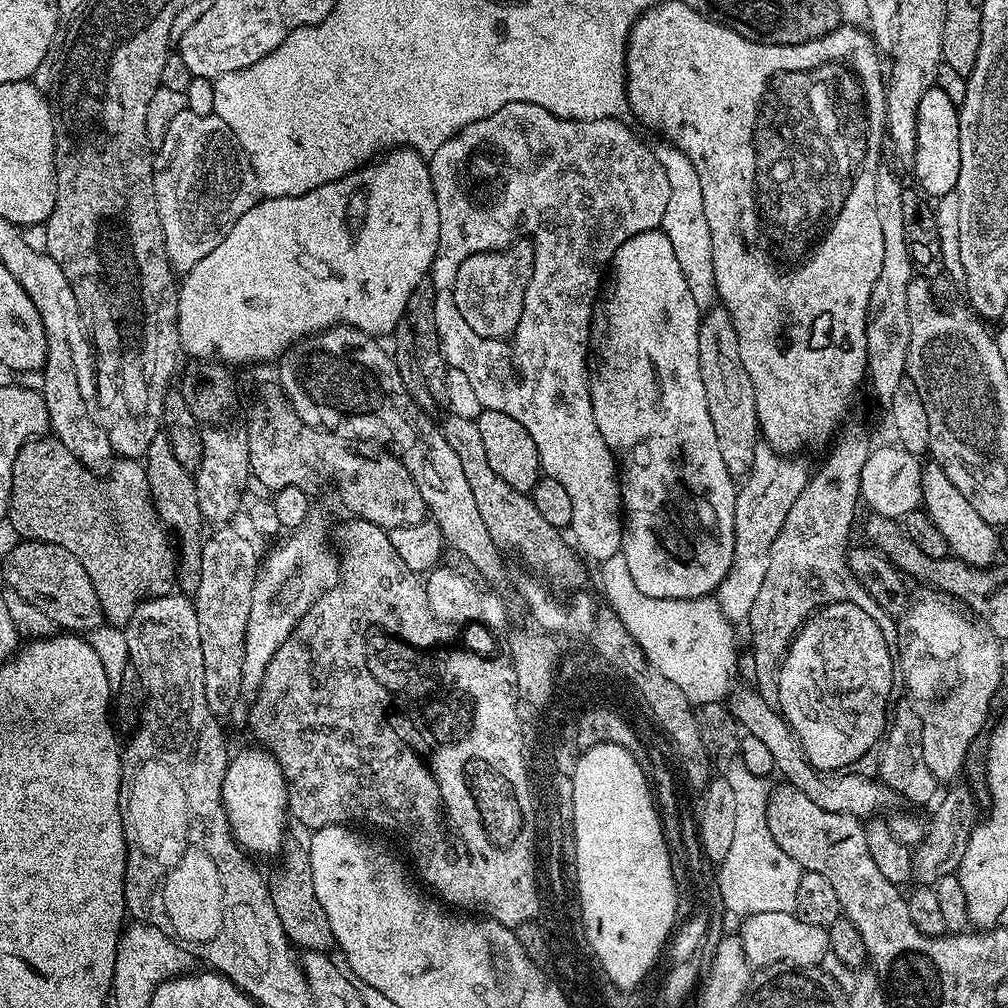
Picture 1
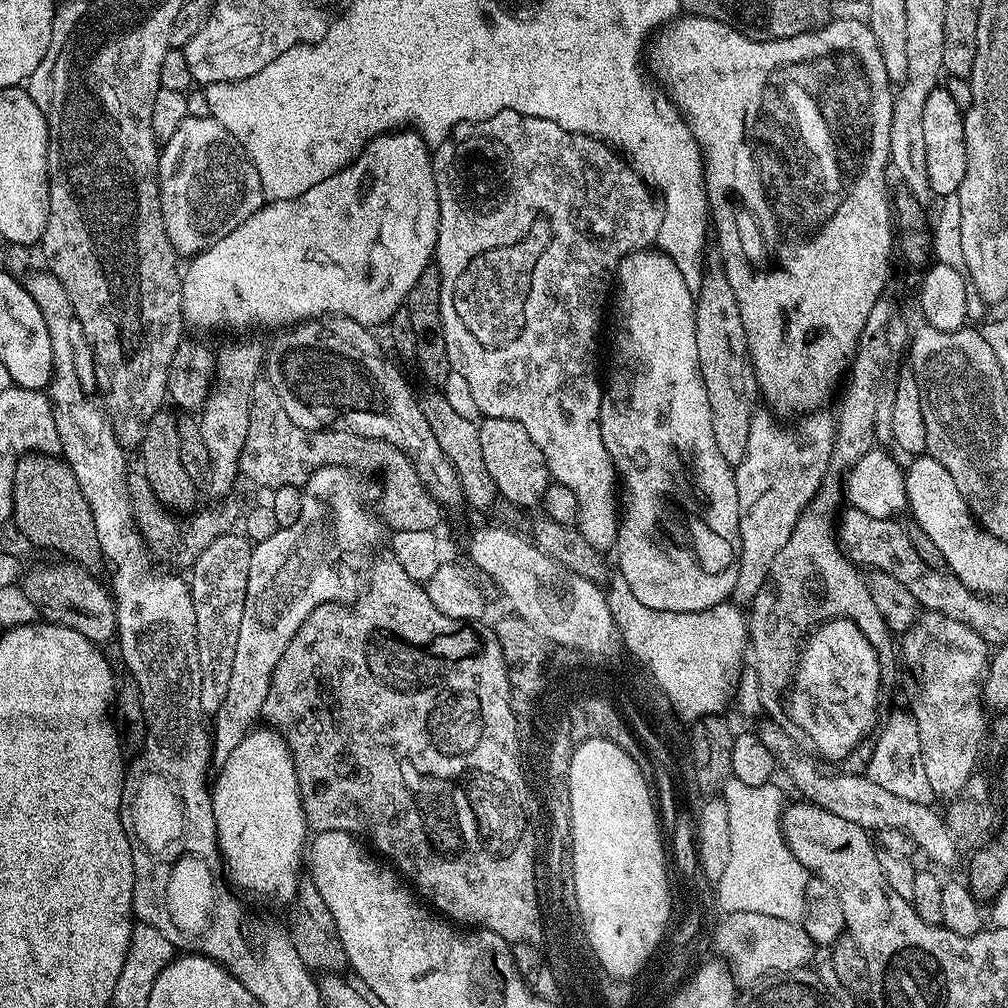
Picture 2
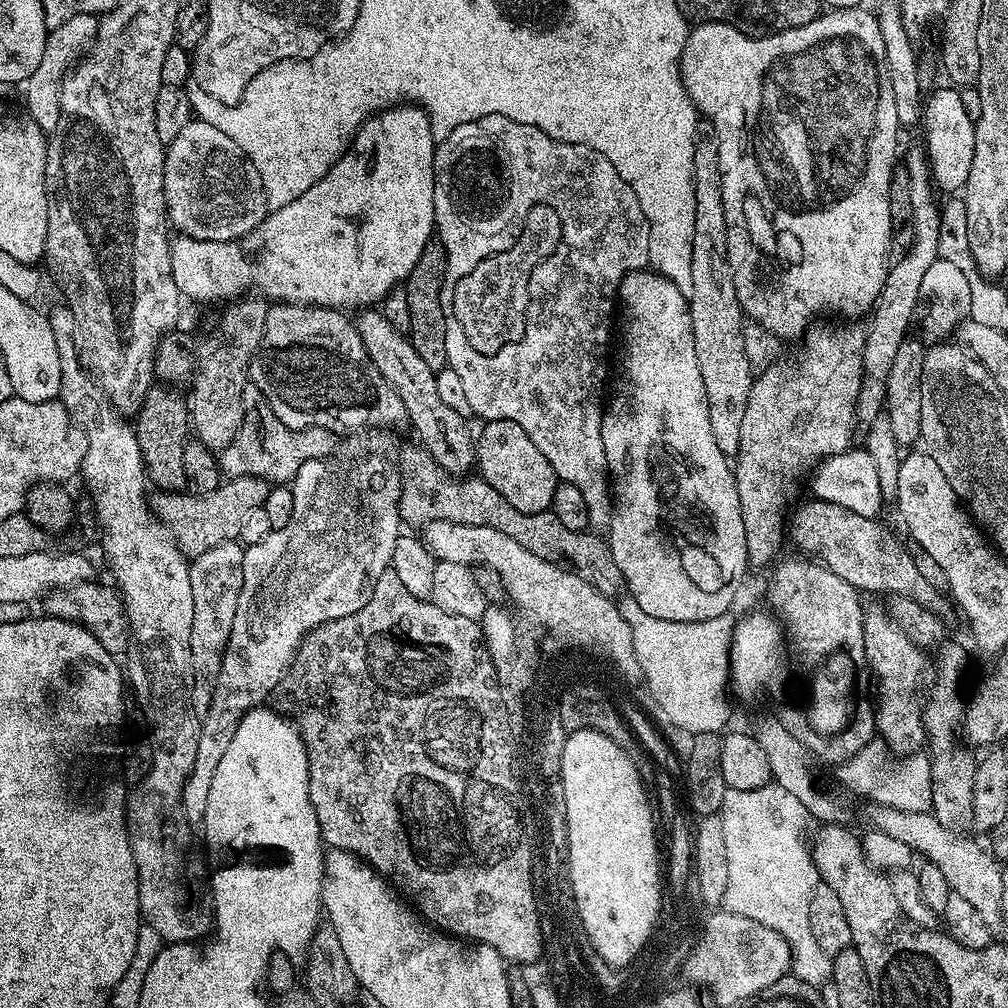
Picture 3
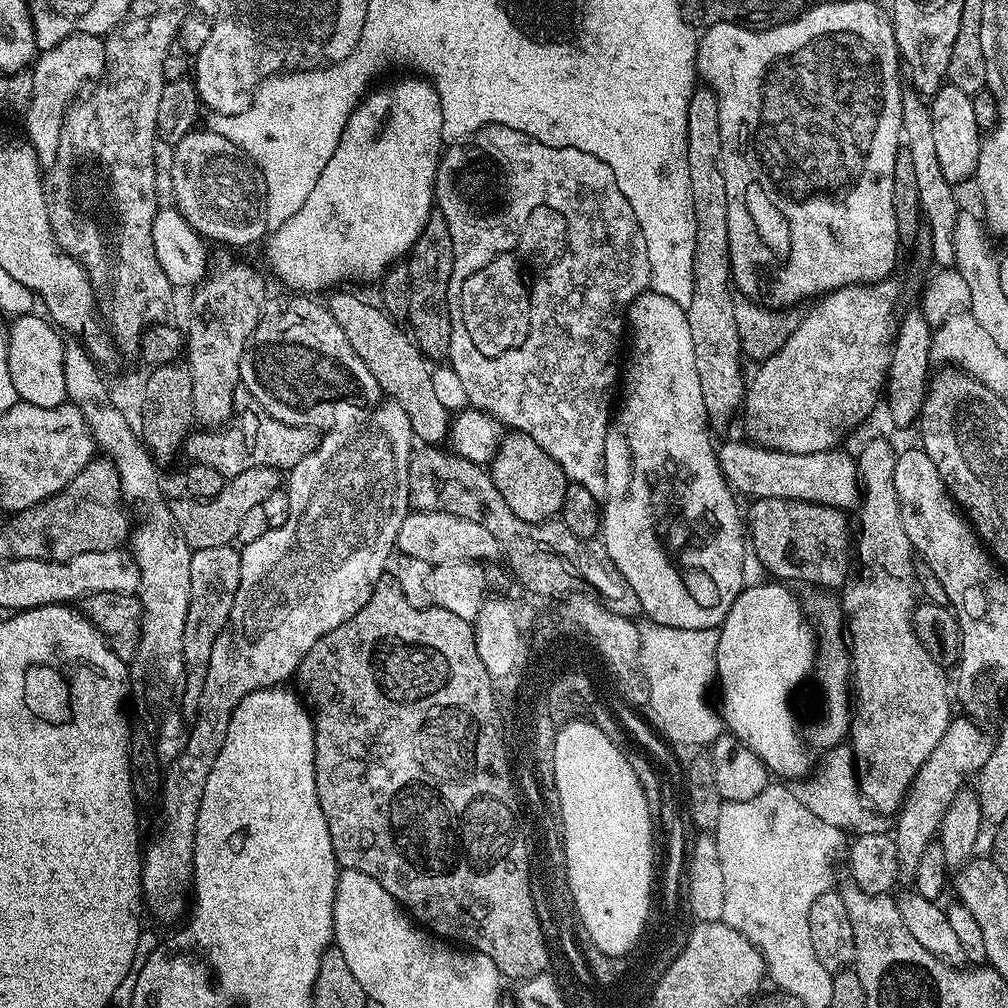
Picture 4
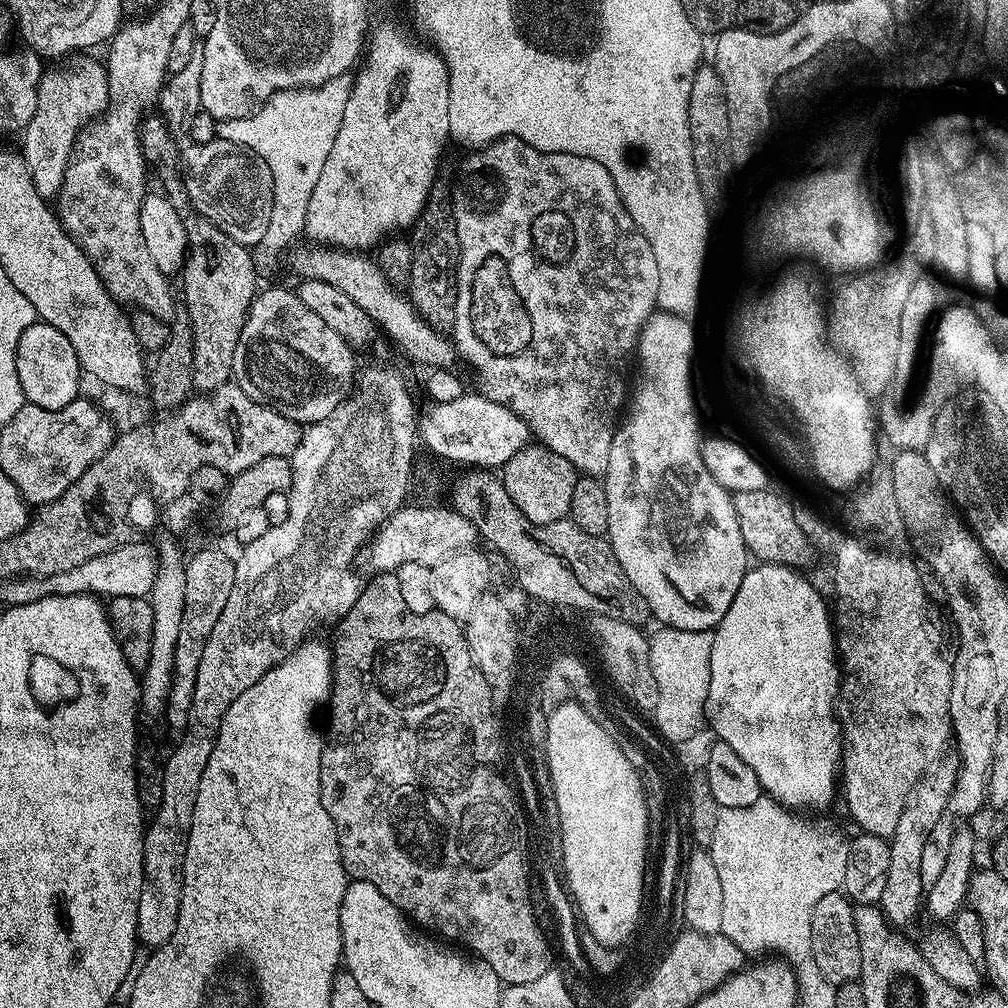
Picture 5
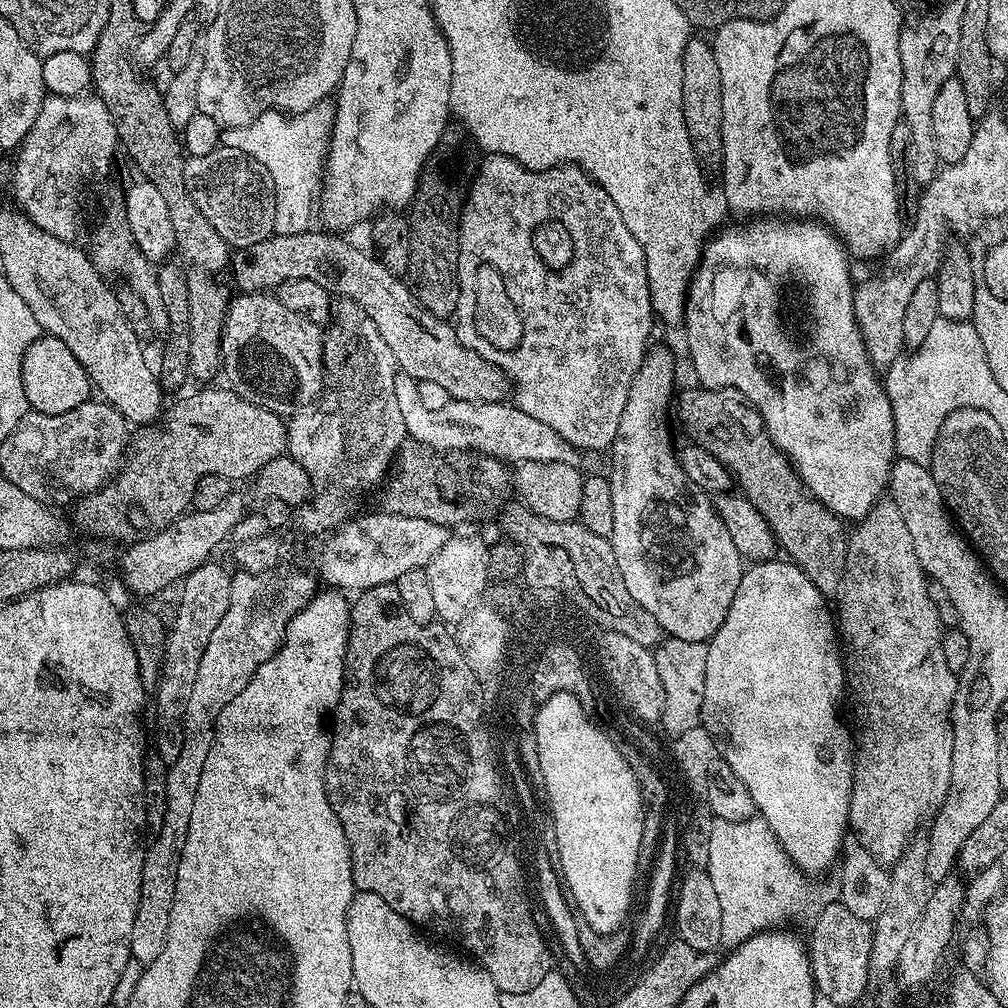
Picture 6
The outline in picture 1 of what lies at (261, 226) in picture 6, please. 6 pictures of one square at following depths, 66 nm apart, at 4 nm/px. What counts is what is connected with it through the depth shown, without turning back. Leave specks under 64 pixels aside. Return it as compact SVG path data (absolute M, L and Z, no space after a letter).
M185 110L174 118L174 122L170 122L164 139L159 141L158 148L160 148L160 153L158 151L155 153L152 170L154 194L158 202L158 214L162 222L164 241L166 242L166 254L168 255L168 261L172 263L173 272L177 274L187 274L194 266L198 266L198 262L202 262L202 258L206 258L206 254L210 254L210 250L214 250L214 246L221 244L226 238L226 234L230 234L230 230L234 230L234 222L238 222L238 218L242 218L242 214L246 214L246 210L250 210L250 206L254 206L256 201L261 199L258 178L254 174L254 166L250 166L248 155L242 150L238 138L230 130L230 126L226 126L226 122L222 122L222 118L218 118L215 114L203 116L200 112L192 111Z

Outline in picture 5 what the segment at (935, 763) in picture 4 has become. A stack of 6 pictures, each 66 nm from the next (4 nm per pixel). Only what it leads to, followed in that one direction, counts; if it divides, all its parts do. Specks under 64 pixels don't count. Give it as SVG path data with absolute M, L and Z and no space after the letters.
M944 758L928 773L924 779L916 783L912 794L904 807L902 818L894 828L888 849L890 850L890 874L886 878L886 890L882 890L882 898L878 905L889 925L896 930L904 930L908 923L922 912L926 900L926 890L922 886L921 863L922 853L926 847L926 838L930 838L930 830L938 826L938 818L946 810L946 802L954 790L956 775L960 769L955 759Z

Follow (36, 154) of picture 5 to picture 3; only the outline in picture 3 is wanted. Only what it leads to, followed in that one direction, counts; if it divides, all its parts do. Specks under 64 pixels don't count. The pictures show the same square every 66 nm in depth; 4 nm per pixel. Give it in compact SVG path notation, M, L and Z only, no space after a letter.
M74 14L74 18L70 18L62 26L51 29L46 50L42 50L42 62L38 62L38 70L34 70L34 74L30 74L30 78L23 85L24 100L28 103L27 115L31 116L35 124L46 134L51 134L58 126L62 82L77 61L92 47L92 41L96 39L97 23L96 16Z

